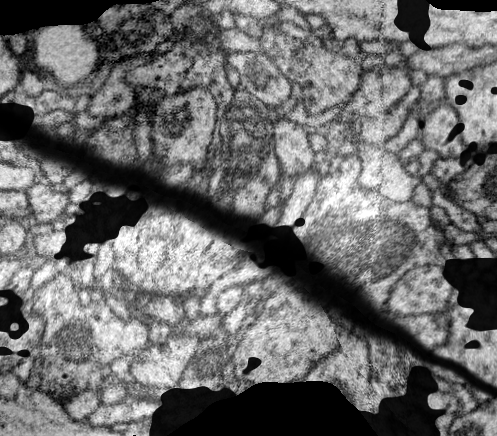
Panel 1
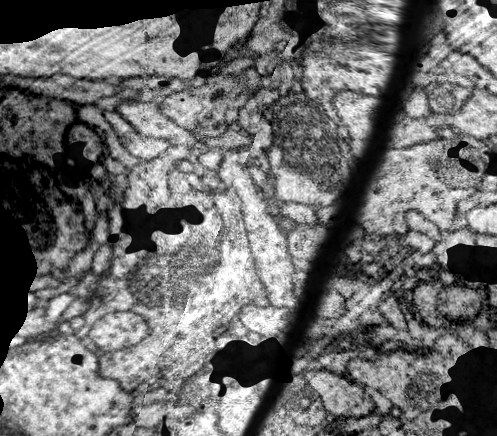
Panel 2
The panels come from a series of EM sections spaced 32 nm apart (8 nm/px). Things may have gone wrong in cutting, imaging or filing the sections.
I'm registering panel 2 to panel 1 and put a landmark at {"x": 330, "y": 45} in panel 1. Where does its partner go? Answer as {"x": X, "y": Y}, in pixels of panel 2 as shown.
{"x": 197, "y": 82}

